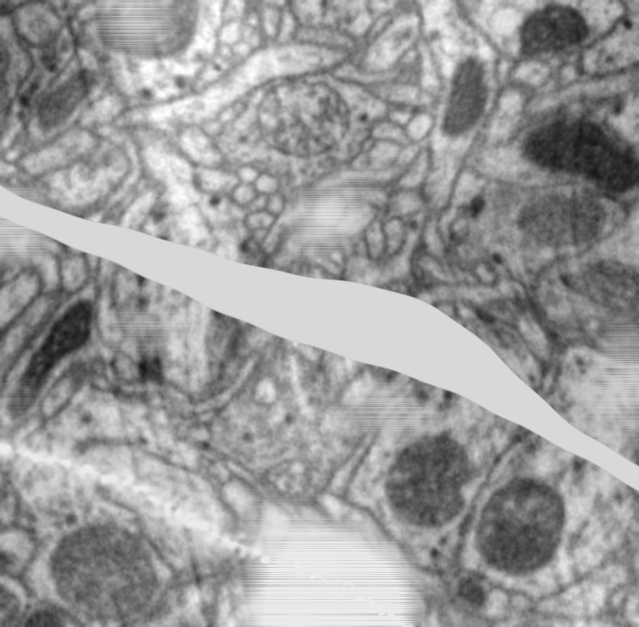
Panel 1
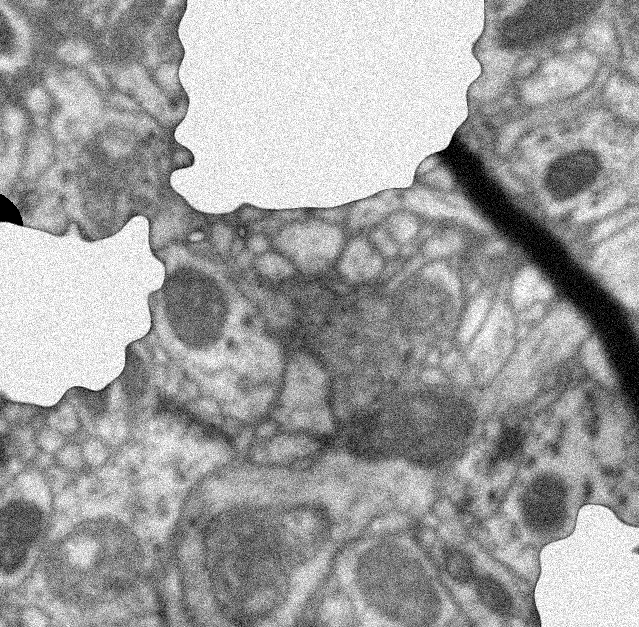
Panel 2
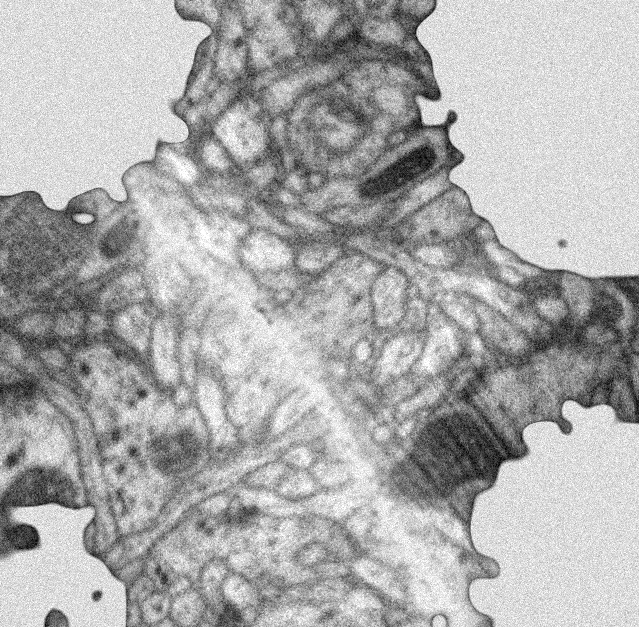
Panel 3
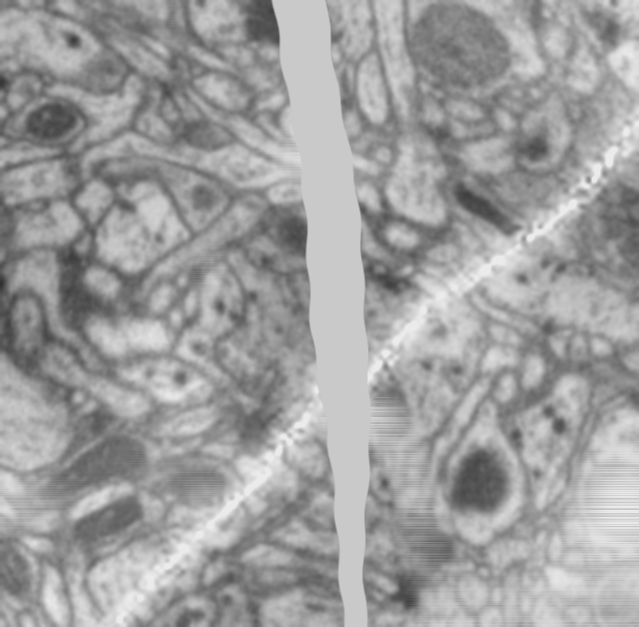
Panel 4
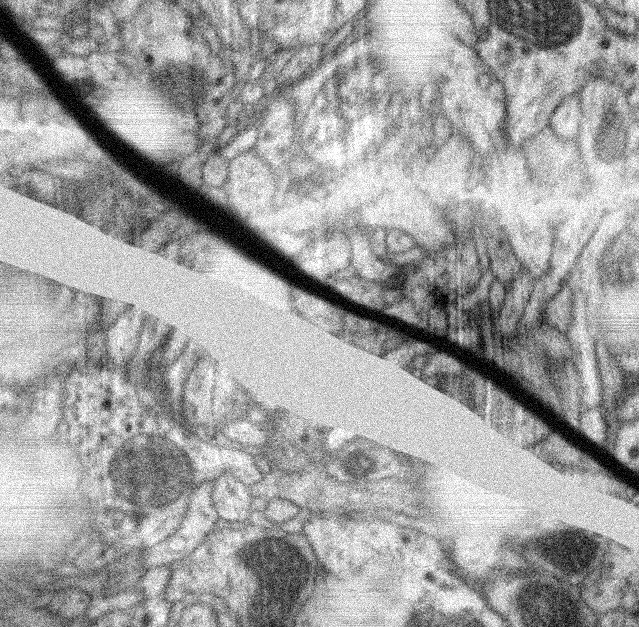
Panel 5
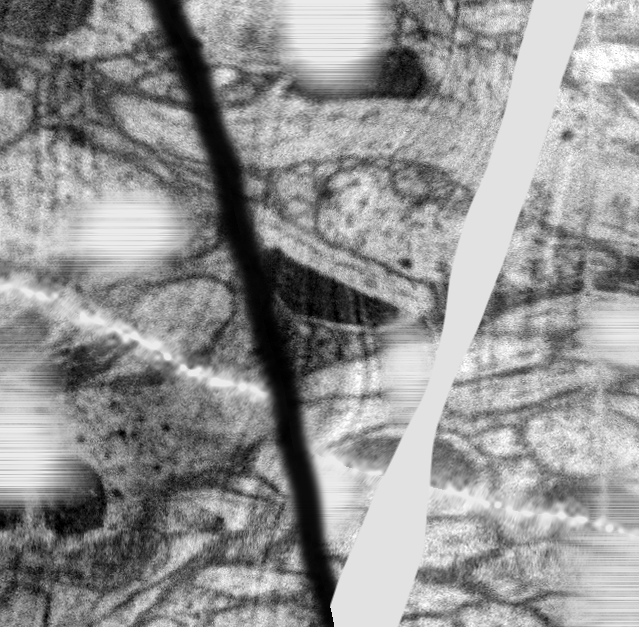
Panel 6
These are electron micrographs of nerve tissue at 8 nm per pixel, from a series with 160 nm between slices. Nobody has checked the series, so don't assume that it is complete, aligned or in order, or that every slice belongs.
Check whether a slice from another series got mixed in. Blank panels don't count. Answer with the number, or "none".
6

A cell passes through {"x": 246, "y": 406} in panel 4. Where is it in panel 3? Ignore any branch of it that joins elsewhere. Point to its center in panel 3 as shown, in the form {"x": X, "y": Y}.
{"x": 390, "y": 292}

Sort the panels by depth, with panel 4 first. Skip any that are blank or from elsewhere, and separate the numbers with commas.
4, 3, 5, 1, 2

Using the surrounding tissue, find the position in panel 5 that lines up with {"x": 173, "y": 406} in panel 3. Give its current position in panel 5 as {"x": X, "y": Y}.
{"x": 139, "y": 432}

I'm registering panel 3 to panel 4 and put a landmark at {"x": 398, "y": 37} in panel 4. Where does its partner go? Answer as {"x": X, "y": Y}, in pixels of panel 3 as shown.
{"x": 213, "y": 41}

